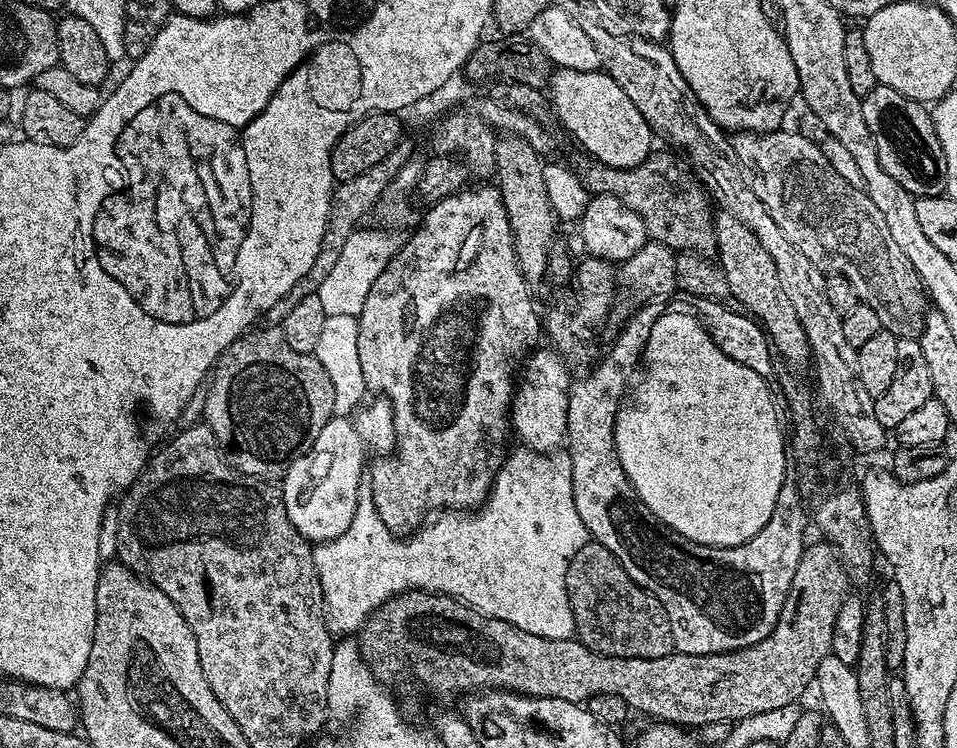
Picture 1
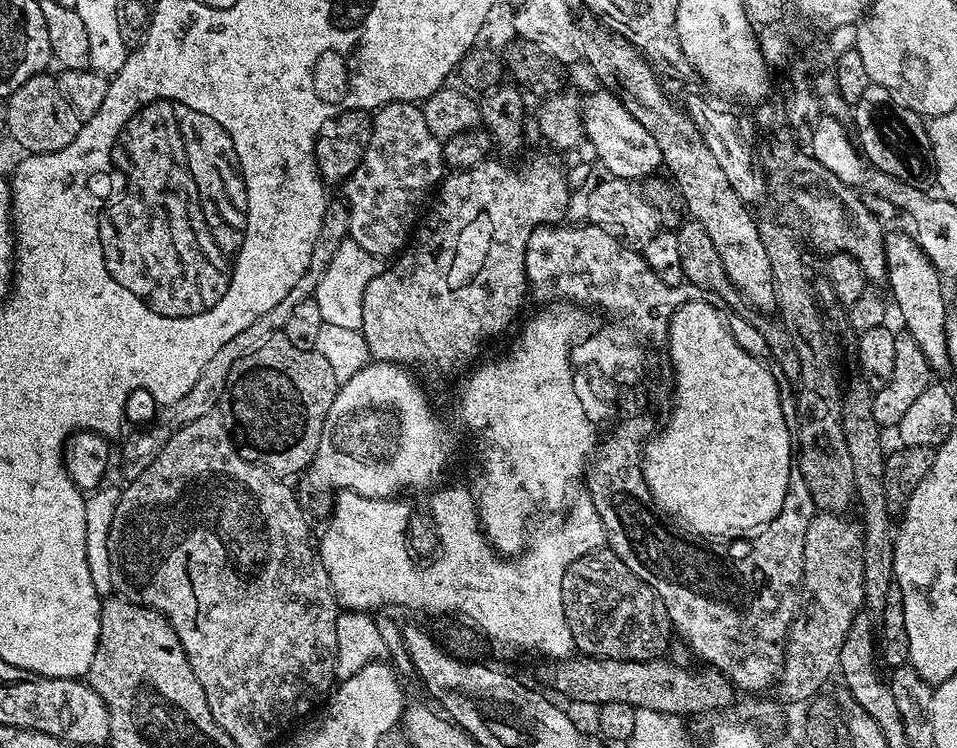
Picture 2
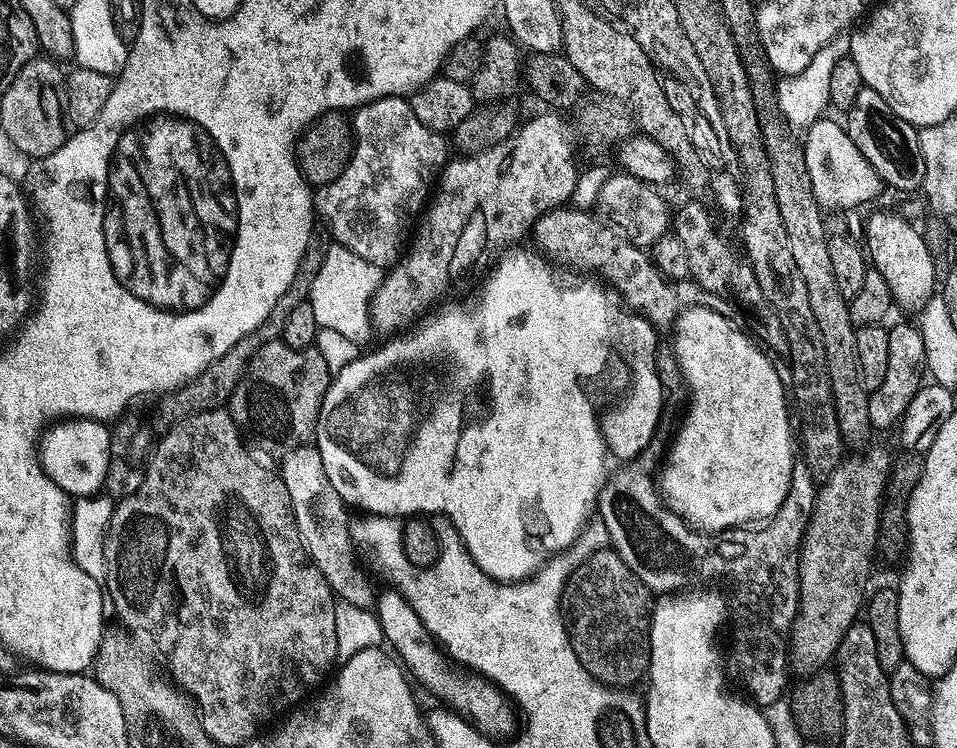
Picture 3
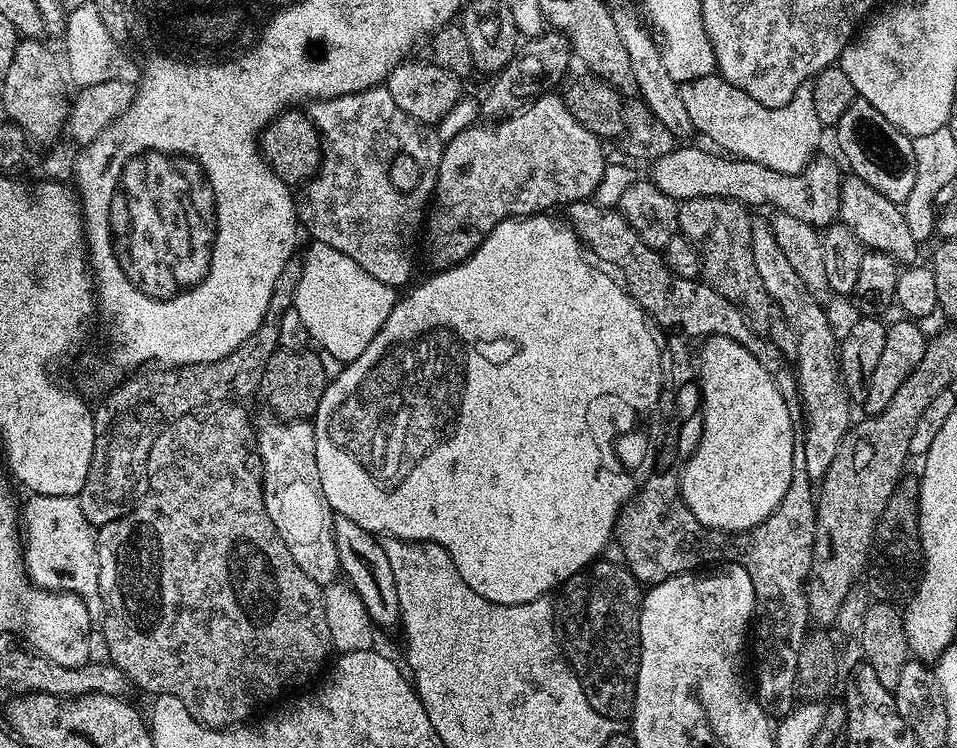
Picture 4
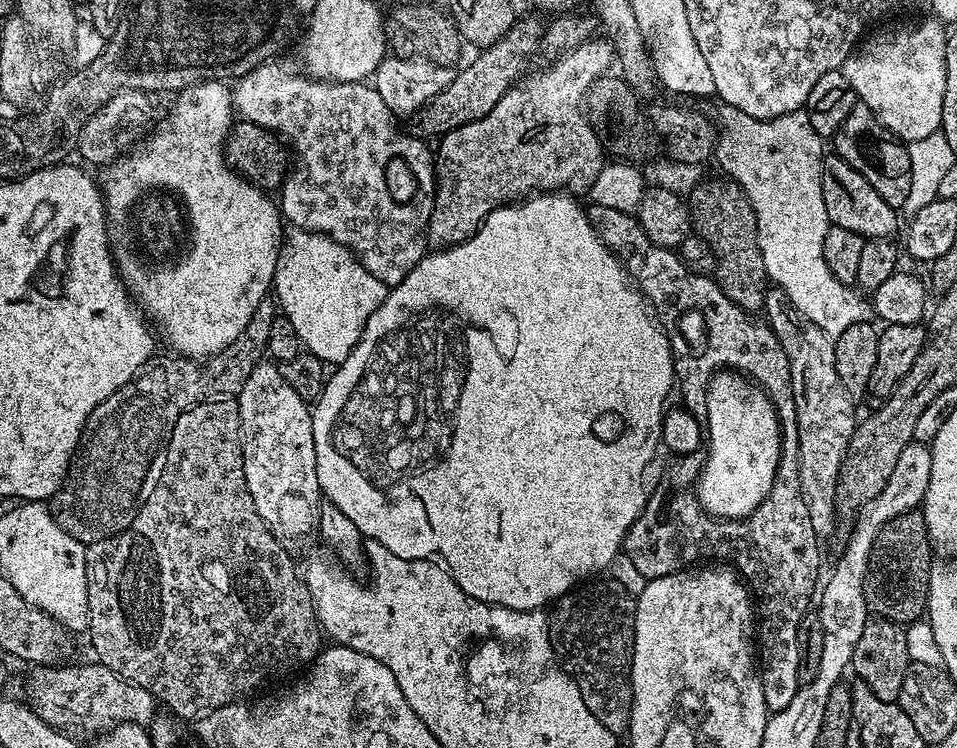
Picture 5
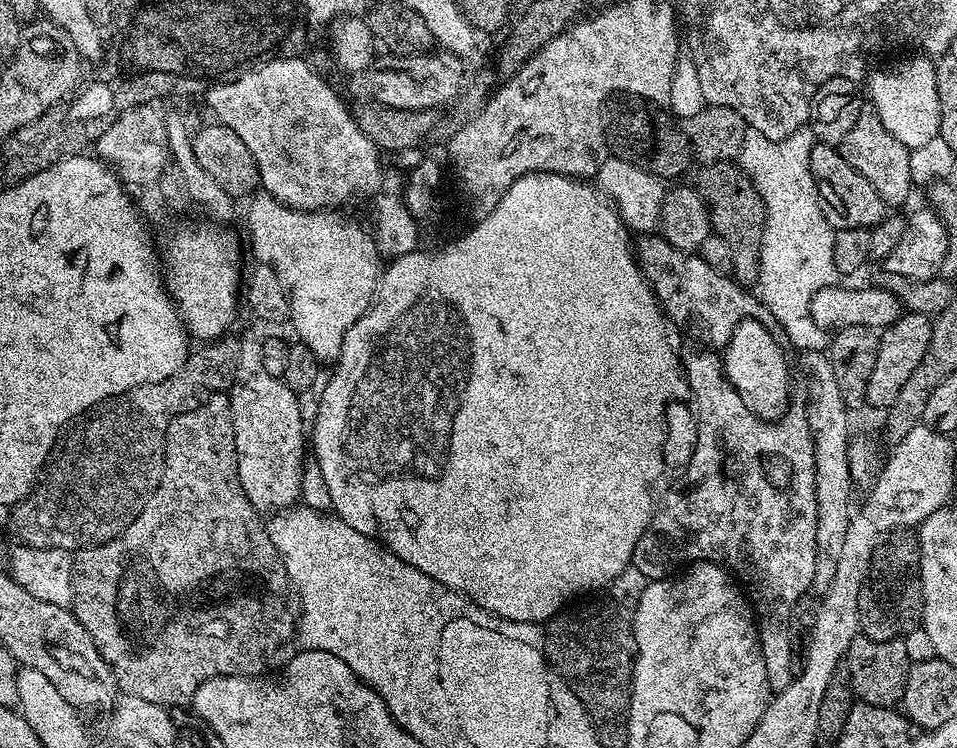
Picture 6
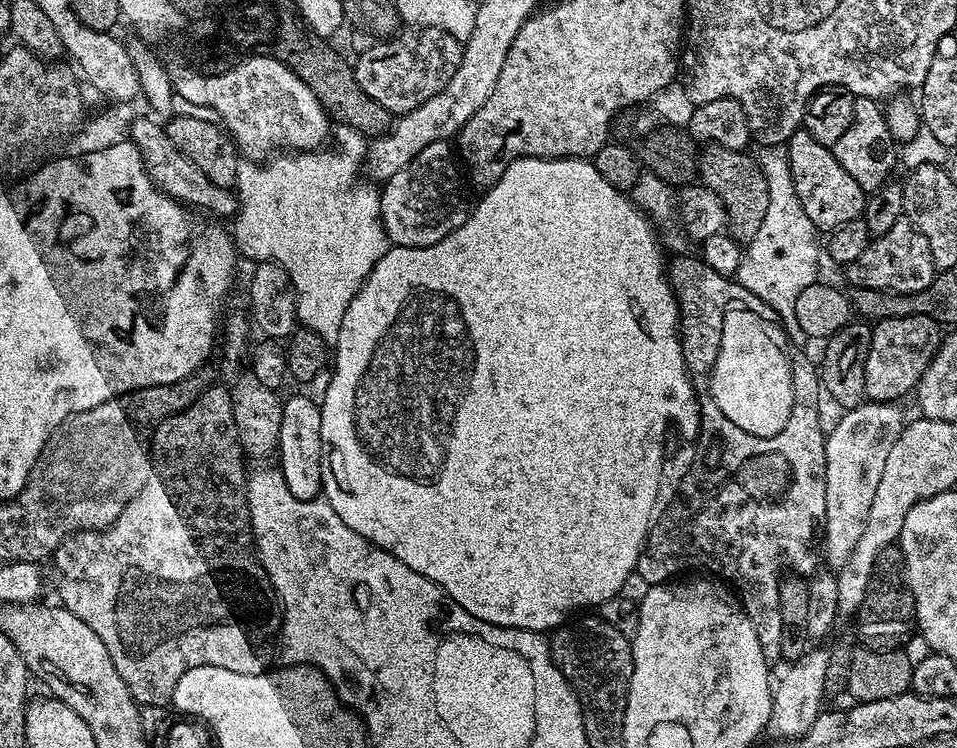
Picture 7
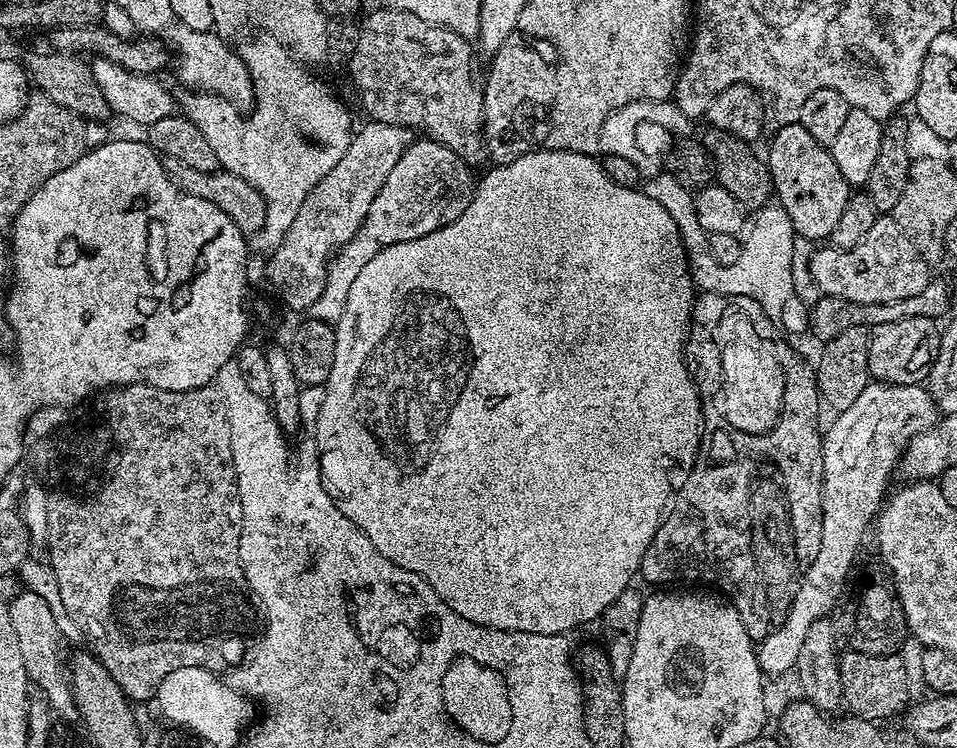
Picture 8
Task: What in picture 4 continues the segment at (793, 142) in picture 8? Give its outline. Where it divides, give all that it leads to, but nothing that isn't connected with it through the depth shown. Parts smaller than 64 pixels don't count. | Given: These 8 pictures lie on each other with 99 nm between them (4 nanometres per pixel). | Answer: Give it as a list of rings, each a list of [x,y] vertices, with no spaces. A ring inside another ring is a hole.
[[[849,175],[841,183],[838,220],[839,223],[850,226],[854,234],[858,234],[865,249],[885,252],[887,256],[904,266],[911,265],[917,259],[915,256],[918,241],[914,234],[910,234],[910,226],[906,226],[903,207],[878,194],[878,190],[874,190],[874,186],[870,186],[862,178]]]

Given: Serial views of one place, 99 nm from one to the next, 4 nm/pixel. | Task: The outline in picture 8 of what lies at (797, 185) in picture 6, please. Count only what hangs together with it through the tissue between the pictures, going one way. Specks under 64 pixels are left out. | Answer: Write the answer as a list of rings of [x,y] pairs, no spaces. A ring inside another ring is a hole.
[[[765,206],[759,209],[755,216],[756,221],[753,224],[751,221],[750,227],[743,237],[742,254],[738,257],[738,262],[734,262],[736,272],[700,272],[700,268],[696,268],[696,277],[692,279],[692,282],[700,292],[716,292],[720,296],[750,298],[754,302],[758,302],[758,306],[762,306],[765,317],[778,318],[782,314],[786,300],[794,294],[794,288],[792,288],[792,255],[796,252],[798,237],[786,210],[782,207]]]

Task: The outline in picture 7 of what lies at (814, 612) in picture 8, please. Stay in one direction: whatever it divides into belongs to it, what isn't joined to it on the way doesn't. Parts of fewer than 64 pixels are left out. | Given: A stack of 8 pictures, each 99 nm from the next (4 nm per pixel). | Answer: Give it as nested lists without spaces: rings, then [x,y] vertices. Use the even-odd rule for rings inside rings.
[[[896,402],[862,403],[856,408],[847,409],[844,417],[827,433],[824,441],[826,522],[822,529],[822,556],[828,559],[832,567],[829,569],[838,570],[846,566],[850,554],[854,554],[854,546],[858,546],[858,541],[862,539],[862,530],[866,530],[866,518],[882,478],[882,469],[886,466],[886,457],[890,455],[894,442],[898,442],[906,423],[906,416],[900,413],[900,407]]]

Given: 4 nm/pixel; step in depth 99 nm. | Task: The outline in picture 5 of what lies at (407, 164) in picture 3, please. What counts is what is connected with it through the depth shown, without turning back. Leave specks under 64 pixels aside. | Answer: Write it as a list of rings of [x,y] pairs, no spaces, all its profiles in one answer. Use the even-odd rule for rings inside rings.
[[[271,63],[262,64],[262,65],[260,65],[260,67],[254,69],[254,71],[246,73],[246,75],[240,77],[239,80],[235,81],[235,84],[234,84],[234,108],[235,108],[235,111],[237,113],[239,113],[239,115],[240,115],[240,112],[242,115],[244,115],[241,117],[243,117],[243,119],[245,121],[247,121],[247,123],[257,124],[258,126],[262,126],[263,128],[268,128],[269,130],[271,130],[271,132],[279,134],[281,137],[284,137],[286,140],[287,140],[287,138],[292,140],[293,145],[291,144],[291,147],[294,149],[294,152],[295,152],[294,147],[296,147],[296,152],[298,155],[300,155],[300,165],[298,165],[297,168],[295,165],[294,171],[291,173],[291,175],[289,175],[287,177],[287,179],[285,179],[282,187],[279,189],[279,192],[278,192],[278,207],[282,213],[283,219],[285,221],[287,221],[287,223],[289,225],[291,225],[290,223],[292,223],[293,225],[291,227],[293,229],[296,229],[296,230],[299,230],[302,232],[316,232],[320,236],[328,236],[334,242],[338,242],[342,246],[346,246],[347,248],[350,249],[350,251],[352,253],[354,253],[354,255],[356,255],[356,259],[360,261],[360,264],[366,270],[370,270],[370,274],[374,274],[374,278],[378,278],[384,284],[391,286],[393,284],[397,284],[398,282],[402,282],[402,278],[406,278],[406,274],[410,274],[410,270],[414,270],[414,266],[417,264],[417,262],[419,260],[421,260],[421,258],[423,258],[423,256],[425,256],[426,253],[429,251],[429,247],[428,247],[428,223],[430,222],[430,214],[432,213],[432,197],[436,195],[436,166],[434,163],[433,149],[431,147],[427,148],[427,146],[424,145],[427,143],[425,143],[425,141],[423,139],[421,139],[421,137],[411,135],[407,131],[405,131],[405,129],[403,127],[401,127],[401,125],[400,125],[401,129],[399,128],[398,125],[396,125],[396,123],[398,123],[398,117],[397,117],[396,113],[394,113],[390,110],[390,106],[386,106],[386,102],[382,102],[382,94],[378,94],[378,90],[371,83],[357,82],[354,84],[333,84],[333,83],[326,81],[326,80],[311,79],[307,75],[304,75],[304,74],[301,74],[301,76],[291,76],[290,73],[283,72],[283,70],[280,68],[272,68],[272,67],[273,67],[273,65]],[[395,156],[401,156],[402,159],[404,159],[408,162],[409,166],[412,167],[413,176],[416,178],[417,182],[420,183],[420,185],[418,185],[416,188],[416,192],[420,196],[414,197],[413,200],[396,200],[395,194],[392,193],[391,186],[388,185],[388,167],[391,166],[392,159],[394,159]]]

